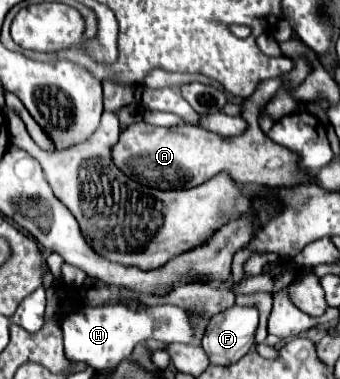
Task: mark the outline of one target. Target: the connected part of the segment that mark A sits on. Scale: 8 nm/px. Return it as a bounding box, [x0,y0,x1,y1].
[111,77,311,189]

